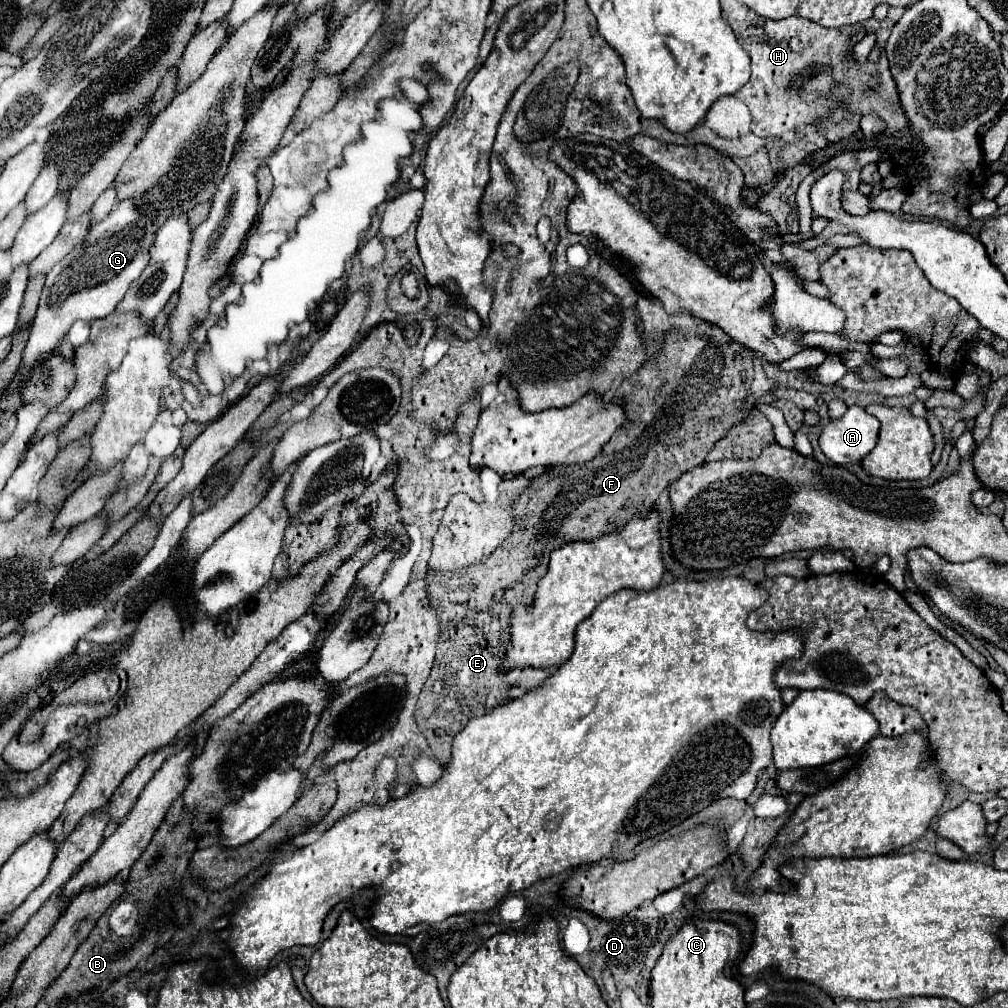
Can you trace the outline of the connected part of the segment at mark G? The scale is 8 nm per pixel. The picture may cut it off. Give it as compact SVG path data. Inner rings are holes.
M132 199L118 201L106 219L94 223L86 233L86 239L82 239L78 247L74 247L60 263L52 267L46 277L28 345L22 353L24 371L20 379L24 379L40 359L48 357L58 347L60 339L78 319L102 319L118 307L130 289L130 283L146 269L156 231L156 223L148 215L140 213Z

